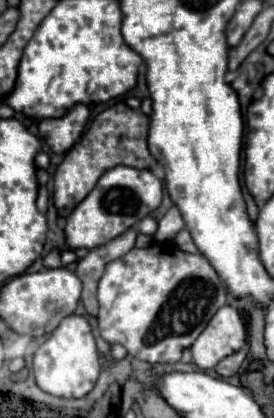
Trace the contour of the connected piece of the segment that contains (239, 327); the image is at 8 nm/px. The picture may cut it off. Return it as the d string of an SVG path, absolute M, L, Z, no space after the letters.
M224 305L208 321L206 329L190 347L192 359L200 369L212 369L224 357L240 351L246 345L246 327L238 309Z

